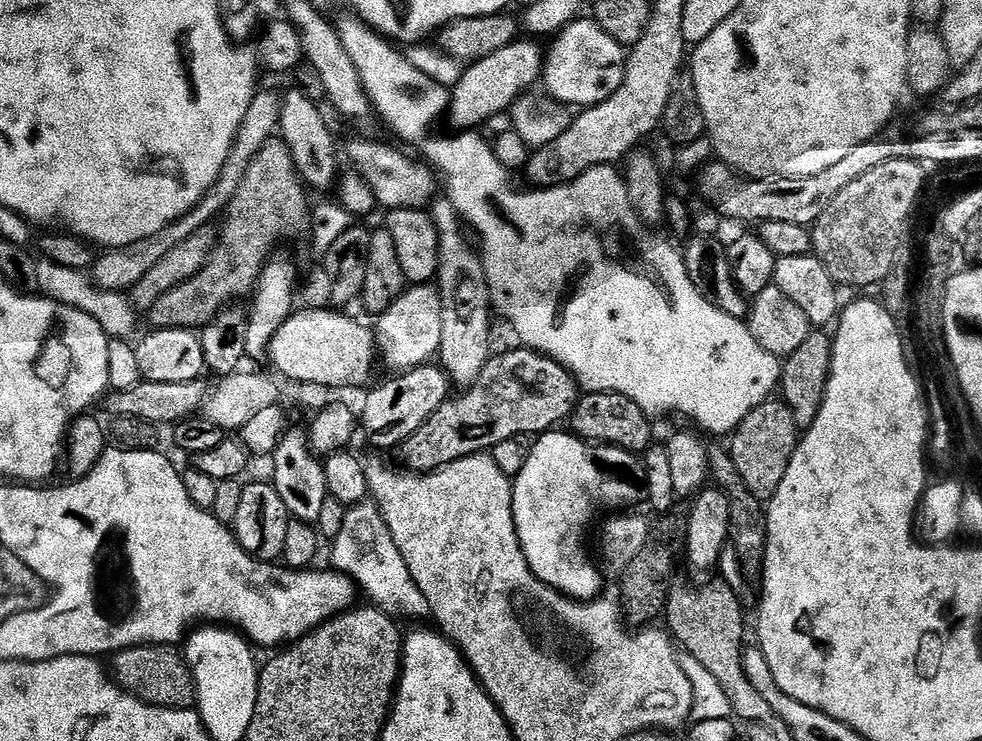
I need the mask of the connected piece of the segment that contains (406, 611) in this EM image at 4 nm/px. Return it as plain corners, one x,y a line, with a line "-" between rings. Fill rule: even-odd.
367,500
347,509
344,526
336,539
333,539
332,546
333,569
356,584
361,593
365,593
381,612
395,620
403,620
404,617
426,618
431,615
429,602
414,582
375,501

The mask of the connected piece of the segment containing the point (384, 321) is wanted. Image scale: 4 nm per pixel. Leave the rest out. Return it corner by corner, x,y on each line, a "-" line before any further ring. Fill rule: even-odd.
413,285
377,317
374,339
380,358
392,372
407,372
429,363
440,351
444,325
439,291
433,285

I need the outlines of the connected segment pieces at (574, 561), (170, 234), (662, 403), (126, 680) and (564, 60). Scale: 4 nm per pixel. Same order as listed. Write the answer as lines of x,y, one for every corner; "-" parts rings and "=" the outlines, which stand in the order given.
549,430
537,439
540,440
537,444
531,445
522,470
514,477
512,509
520,545
532,573
543,584
549,584
551,588
572,600
591,602
601,595
600,572
592,565
580,535
587,530
595,512
600,512
603,508
616,508
619,504
632,504
636,502
638,492
634,482
627,477
596,476
596,468
601,467
602,460
596,457
596,452
592,449
595,447
575,434
560,431
564,430
=
257,94
254,98
254,102
250,104
250,110
247,111
246,118
243,120
242,126
239,128
239,132
235,138
235,144
230,152
230,158
226,160
226,165
222,168
222,174
219,175
218,182
210,188
210,190
204,196
202,202
198,206
194,207
180,220
171,224
167,227
164,232
160,232
159,235
153,237
153,239
144,241
141,244
135,244
129,249
115,249
103,253
104,255
101,259
100,257
93,263
92,267
92,278
93,281
103,290
110,290
112,292
126,292
133,288
138,282
142,280
142,277
146,275
147,271
151,269
167,253
167,251
172,250
174,246
179,244
179,242
184,242
186,238
190,238
191,234
194,234
195,230
200,230
202,228
211,225
212,221
219,213
220,215
227,209
227,207
232,203
232,201
237,197
238,188
237,186
243,181
244,177
248,173
248,168
254,161
255,156
259,154
261,149
267,147
267,144
273,139
271,138
277,133
279,129
280,122
280,109
277,105
268,106
264,109
264,96
=
472,134
469,140
436,140
432,148
436,151
435,167
441,173
449,176
447,199
451,200
457,212
465,221
468,220
484,235
484,278
488,281
488,293
492,295
492,307
498,310
512,323
514,331
520,335
519,343
527,346
531,351
540,352
543,356
557,360
564,365
573,376
584,376
583,388
585,393
617,392
626,398
636,396
634,402
649,417
656,418
659,412
681,412
692,420
697,420
708,432
716,436
727,437
736,431
744,421
746,414
753,412
756,407
764,403
777,391
781,383
782,364
774,354
766,351
754,338
744,320
734,318
722,311
717,304
712,303
703,292
700,285
695,283
687,266
684,264
684,253
679,247
667,244
660,236
651,236
649,225
640,219
628,197
628,186
623,175
616,173
617,169
610,164
603,164
597,168
586,170
577,180
567,186
558,188
536,188
532,192
512,192
508,185
509,169
503,168
498,162
493,145
488,144
482,137
=
146,644
138,648
126,648
115,653
113,664
110,664
114,679
125,692
137,696
143,704
154,704
158,708
176,708
190,710
195,707
195,684
187,661
173,645
=
577,18
571,24
566,25
564,29
551,41
552,50
546,56
544,64
544,75
542,84
548,87
548,92
554,99
560,100
561,105
573,106
577,104
577,109
583,110
593,108
596,104
606,102
606,98
610,98
618,90
618,86
622,86
624,81
624,66
626,63
625,45
619,44
614,38
610,38
610,34
606,34
606,30
602,30
602,26
597,24
595,19

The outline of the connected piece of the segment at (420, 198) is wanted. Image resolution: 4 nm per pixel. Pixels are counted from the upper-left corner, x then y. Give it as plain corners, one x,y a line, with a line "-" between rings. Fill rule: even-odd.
352,140
348,144
348,160
356,167
353,169
370,186
370,190
376,196
376,203
381,209
423,209
431,205
437,195
437,173
424,164
415,164
406,153
399,152
388,144
379,144
376,140

